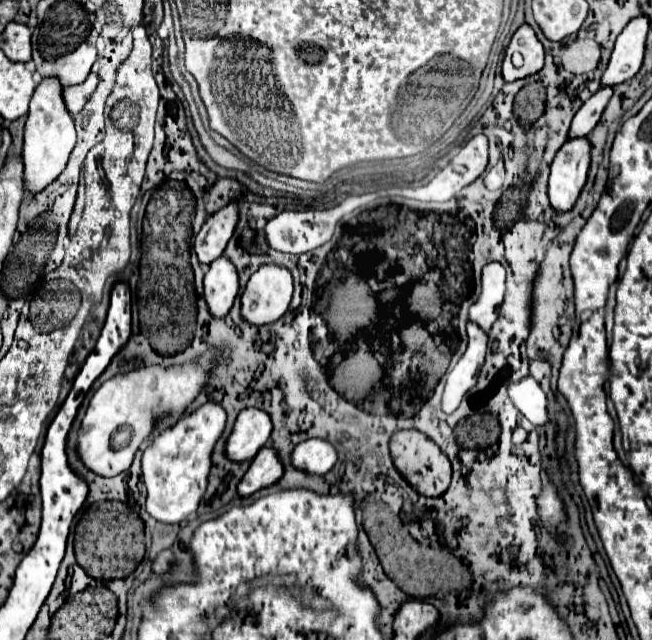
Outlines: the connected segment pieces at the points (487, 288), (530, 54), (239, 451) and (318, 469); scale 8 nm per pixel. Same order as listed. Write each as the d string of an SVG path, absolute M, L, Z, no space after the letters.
M491 263L483 267L481 275L483 291L479 301L469 309L469 321L477 323L485 333L489 333L491 325L497 319L497 309L503 303L505 293L505 267L499 263Z
M521 25L507 51L505 51L505 59L503 59L503 79L505 81L517 81L529 75L535 75L543 69L543 45L539 43L539 39L535 37L535 31L529 25Z
M243 409L225 443L225 455L233 463L251 461L271 435L271 419L261 409Z
M307 439L295 445L291 453L291 465L307 475L325 475L333 469L337 451L323 439Z

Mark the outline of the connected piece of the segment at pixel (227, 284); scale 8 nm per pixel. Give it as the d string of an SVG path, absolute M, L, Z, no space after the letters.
M219 257L219 261L213 261L205 273L203 297L211 317L223 319L233 307L237 291L239 291L239 279L235 265L231 265L227 257Z

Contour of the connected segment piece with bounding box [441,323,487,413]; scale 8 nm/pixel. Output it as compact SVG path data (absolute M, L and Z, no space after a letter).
M467 323L467 335L469 335L469 345L455 369L447 377L447 385L443 391L441 399L441 409L445 413L453 413L465 393L477 383L479 371L485 361L485 351L487 351L487 335L477 327Z

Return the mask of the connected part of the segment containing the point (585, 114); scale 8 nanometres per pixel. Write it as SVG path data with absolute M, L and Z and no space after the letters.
M599 89L593 97L589 97L589 99L583 103L583 107L575 113L567 137L569 137L569 139L587 137L587 135L595 129L595 125L599 123L601 113L603 113L605 105L609 103L611 95L613 95L613 89Z

